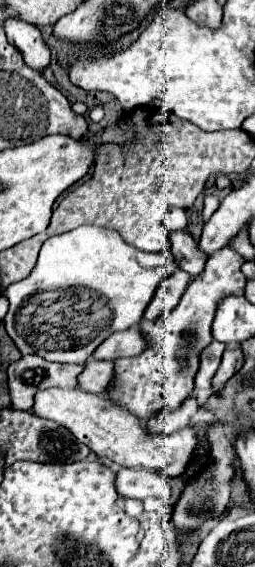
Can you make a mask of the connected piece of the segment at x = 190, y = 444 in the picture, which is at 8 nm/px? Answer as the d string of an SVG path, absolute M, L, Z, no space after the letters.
M45 389L35 395L33 413L67 427L81 443L85 443L97 457L111 459L123 467L139 467L161 471L167 477L181 477L195 457L199 437L195 427L187 425L169 435L151 435L143 421L125 407L113 403L107 395L95 395L81 389Z

